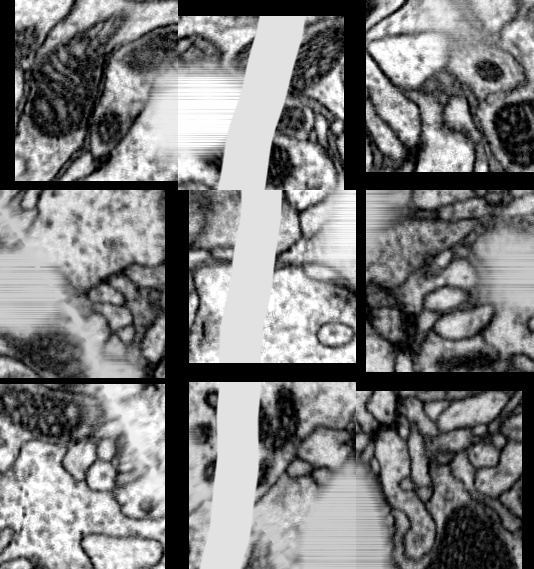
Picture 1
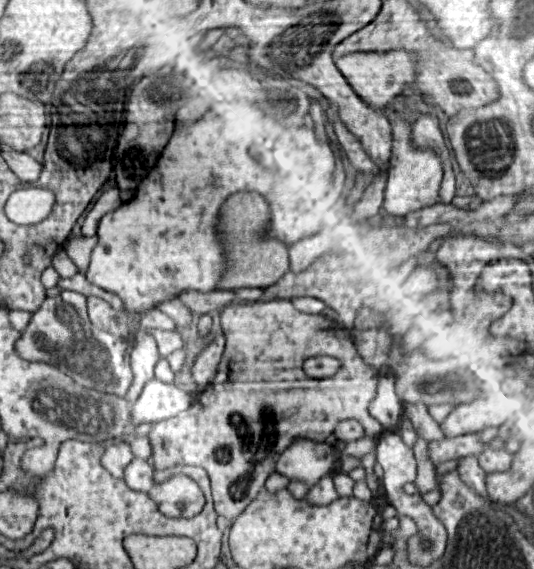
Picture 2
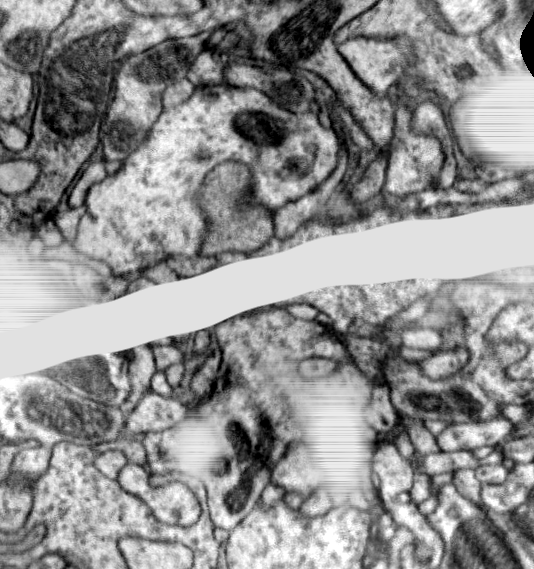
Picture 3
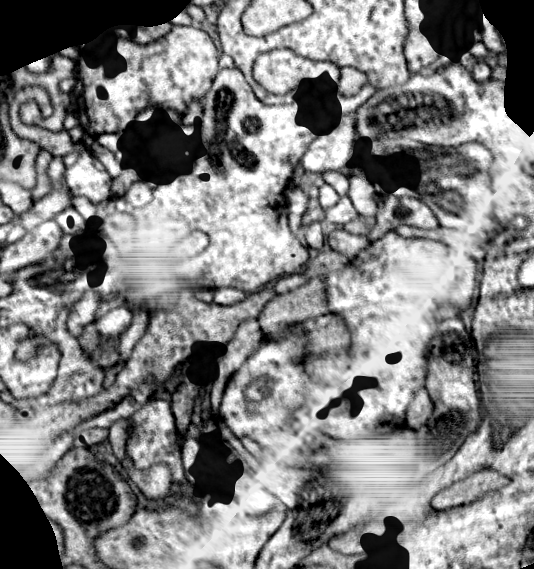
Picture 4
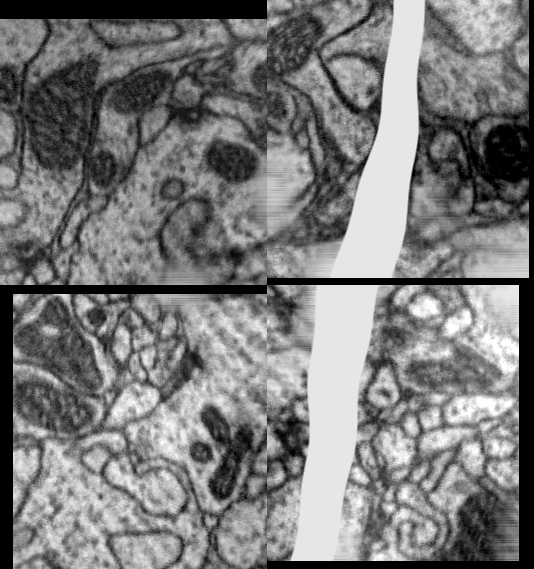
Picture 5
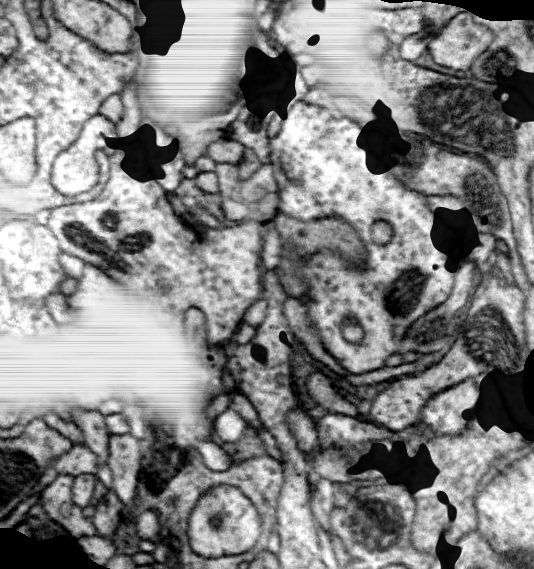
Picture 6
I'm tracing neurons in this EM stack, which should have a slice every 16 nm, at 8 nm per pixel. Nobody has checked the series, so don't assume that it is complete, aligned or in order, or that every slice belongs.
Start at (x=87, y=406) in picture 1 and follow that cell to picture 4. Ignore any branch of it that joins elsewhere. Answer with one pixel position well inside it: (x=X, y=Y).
(x=447, y=108)

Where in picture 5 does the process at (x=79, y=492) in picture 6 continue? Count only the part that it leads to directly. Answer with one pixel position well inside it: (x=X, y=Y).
(x=496, y=449)

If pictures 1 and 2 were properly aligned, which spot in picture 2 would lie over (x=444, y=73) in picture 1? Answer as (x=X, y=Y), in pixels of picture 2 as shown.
(x=414, y=89)

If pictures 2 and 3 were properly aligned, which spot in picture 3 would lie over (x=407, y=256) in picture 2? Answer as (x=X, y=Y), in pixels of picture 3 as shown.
(x=423, y=292)

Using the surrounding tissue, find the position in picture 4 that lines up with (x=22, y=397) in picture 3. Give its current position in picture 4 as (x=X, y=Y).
(x=459, y=116)

